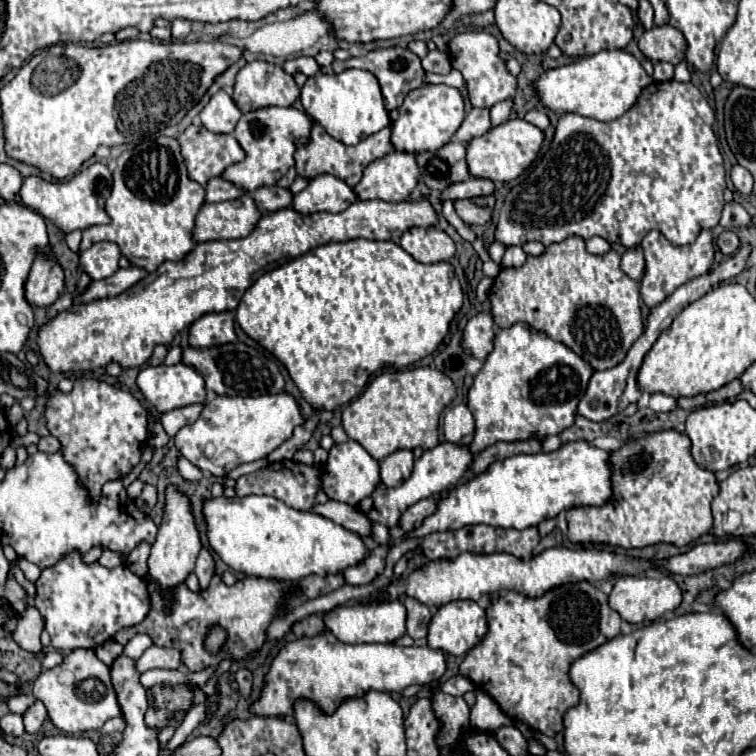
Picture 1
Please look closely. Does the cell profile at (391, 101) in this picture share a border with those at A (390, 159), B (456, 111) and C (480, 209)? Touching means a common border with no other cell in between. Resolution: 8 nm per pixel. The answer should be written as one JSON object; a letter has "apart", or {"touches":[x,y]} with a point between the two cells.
{"A":"apart","B":{"touches":[410,91]},"C":"apart"}

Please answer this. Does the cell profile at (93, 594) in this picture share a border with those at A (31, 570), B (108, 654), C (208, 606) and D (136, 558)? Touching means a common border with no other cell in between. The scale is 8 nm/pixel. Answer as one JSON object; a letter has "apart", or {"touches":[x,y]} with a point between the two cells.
{"A":{"touches":[39,576]},"B":{"touches":[103,643]},"C":{"touches":[143,618]},"D":{"touches":[134,573]}}

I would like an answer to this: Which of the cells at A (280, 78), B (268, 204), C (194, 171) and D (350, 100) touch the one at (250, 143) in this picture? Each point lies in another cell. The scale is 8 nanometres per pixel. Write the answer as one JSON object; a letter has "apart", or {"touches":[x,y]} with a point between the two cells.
{"A":{"touches":[268,107]},"B":{"touches":[262,187]},"C":{"touches":[238,161]},"D":{"touches":[306,113]}}

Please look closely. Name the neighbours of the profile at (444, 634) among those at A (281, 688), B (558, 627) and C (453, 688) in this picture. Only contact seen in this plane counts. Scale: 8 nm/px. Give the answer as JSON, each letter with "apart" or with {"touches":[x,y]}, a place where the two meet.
{"A":{"touches":[436,649]},"B":{"touches":[485,634]},"C":"apart"}

